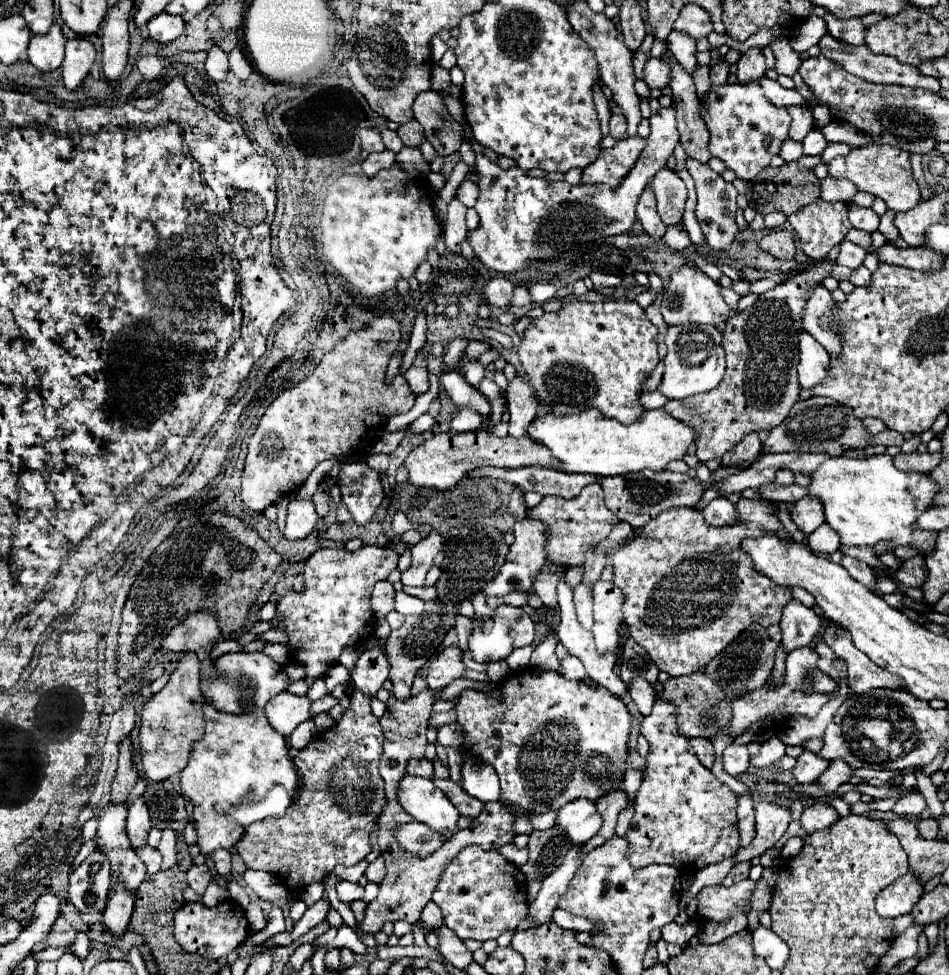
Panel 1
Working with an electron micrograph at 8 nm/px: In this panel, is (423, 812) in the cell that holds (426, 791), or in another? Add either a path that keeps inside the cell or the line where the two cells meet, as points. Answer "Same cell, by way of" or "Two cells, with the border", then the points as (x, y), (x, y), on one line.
Same cell, by way of (425, 802)

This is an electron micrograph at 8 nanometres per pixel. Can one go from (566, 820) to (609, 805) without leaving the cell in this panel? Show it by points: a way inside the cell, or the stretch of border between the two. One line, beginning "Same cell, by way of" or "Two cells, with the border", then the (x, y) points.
Two cells, with the border (580, 846), (589, 842), (599, 832), (603, 824), (602, 816), (596, 810), (596, 802)

